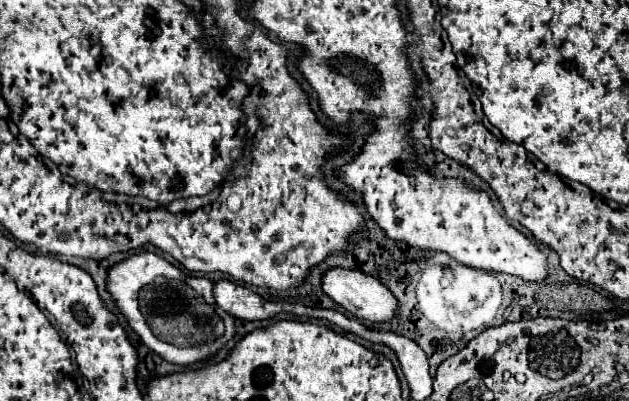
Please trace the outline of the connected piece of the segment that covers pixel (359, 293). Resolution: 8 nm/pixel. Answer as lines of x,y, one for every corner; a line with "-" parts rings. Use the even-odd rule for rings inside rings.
330,268
328,272
324,272
322,276
322,290
328,294
330,300
334,300
336,304
340,304
342,308
346,308
350,314
370,320
370,322
386,322
396,314
396,298
392,296
392,292
378,282
376,278
360,272
360,270
346,270
346,268

